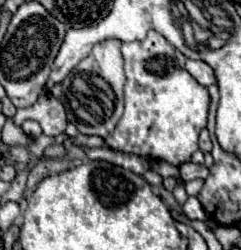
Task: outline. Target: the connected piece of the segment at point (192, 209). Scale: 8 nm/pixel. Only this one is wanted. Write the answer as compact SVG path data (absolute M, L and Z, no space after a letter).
M190 196L190 198L186 200L186 204L182 206L182 212L184 212L190 220L206 220L206 212L204 212L204 208L202 208L202 204L198 202L196 196Z

